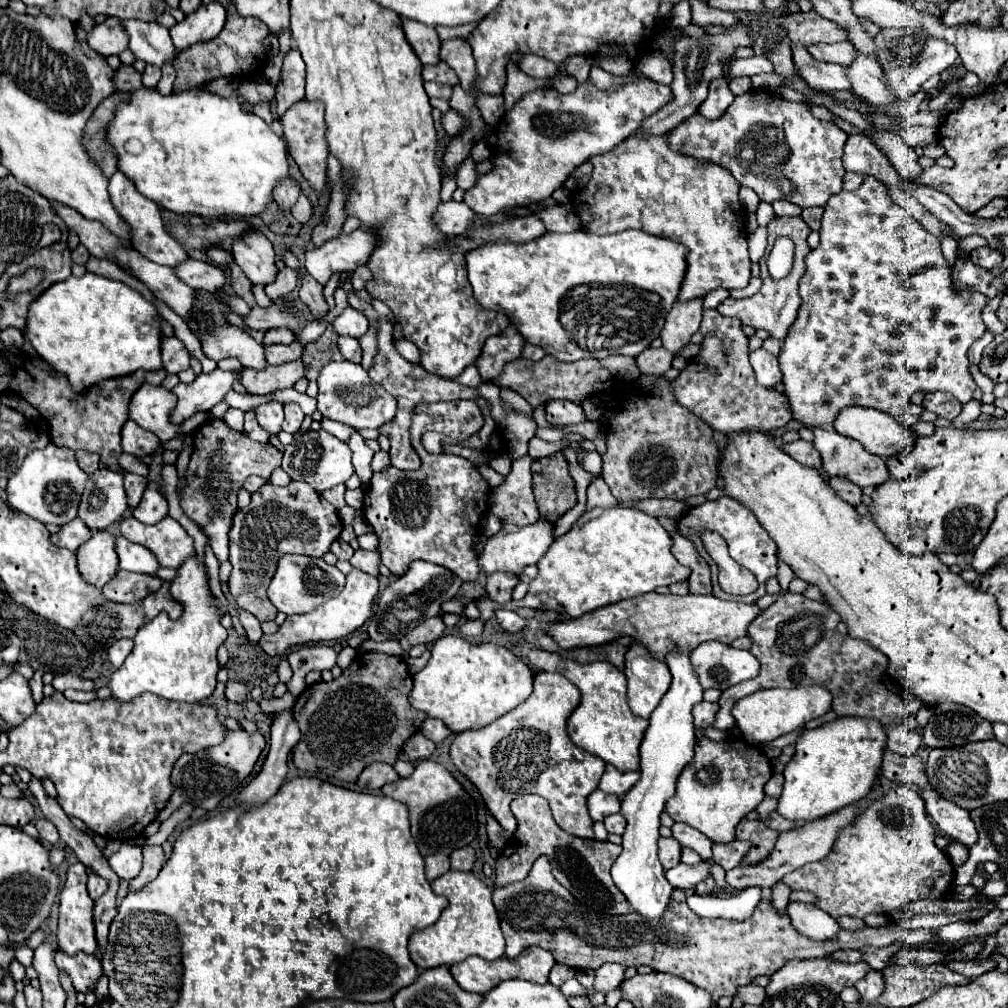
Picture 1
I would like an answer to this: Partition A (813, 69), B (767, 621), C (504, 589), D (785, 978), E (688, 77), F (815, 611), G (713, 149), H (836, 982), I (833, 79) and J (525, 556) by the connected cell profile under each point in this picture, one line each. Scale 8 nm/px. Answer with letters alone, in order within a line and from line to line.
A I
B F
C
D H
E
G
J

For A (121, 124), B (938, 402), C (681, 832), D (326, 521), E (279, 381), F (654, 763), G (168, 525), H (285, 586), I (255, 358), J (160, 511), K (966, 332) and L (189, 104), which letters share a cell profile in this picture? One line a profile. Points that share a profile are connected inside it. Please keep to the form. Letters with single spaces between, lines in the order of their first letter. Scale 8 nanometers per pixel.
A L
B
C
D
E
F
G
H
I
J
K

